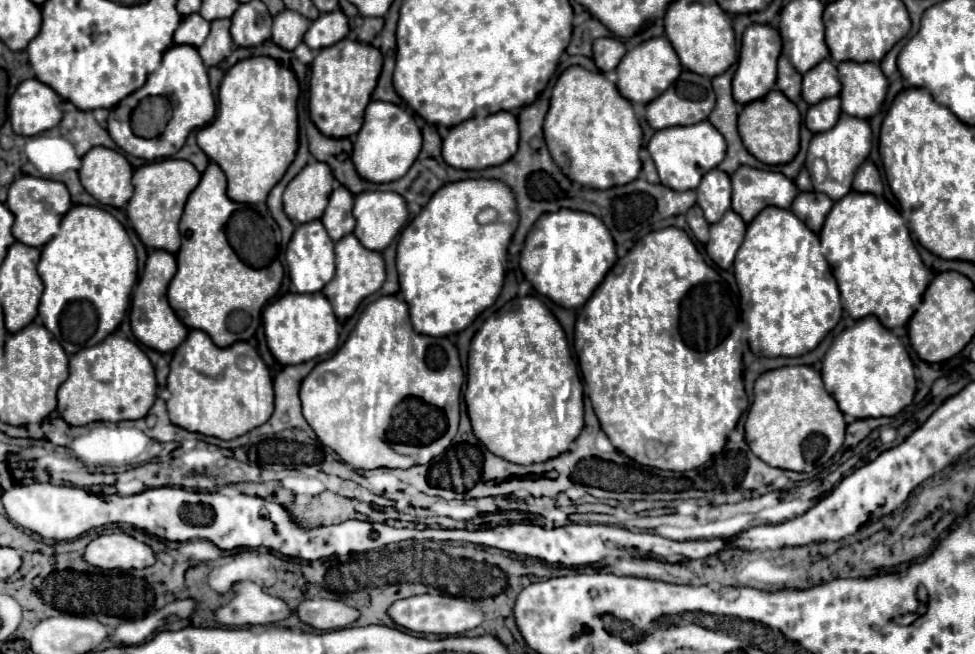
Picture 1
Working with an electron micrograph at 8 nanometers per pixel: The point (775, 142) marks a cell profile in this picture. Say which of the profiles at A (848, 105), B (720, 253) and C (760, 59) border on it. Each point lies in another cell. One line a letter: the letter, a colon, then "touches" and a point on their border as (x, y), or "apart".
A: apart
B: apart
C: touches (758, 98)

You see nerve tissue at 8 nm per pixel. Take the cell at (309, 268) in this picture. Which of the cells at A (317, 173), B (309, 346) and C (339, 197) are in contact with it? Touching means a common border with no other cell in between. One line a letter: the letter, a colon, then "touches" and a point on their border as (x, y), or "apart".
A: touches (307, 221)
B: touches (306, 293)
C: touches (326, 231)

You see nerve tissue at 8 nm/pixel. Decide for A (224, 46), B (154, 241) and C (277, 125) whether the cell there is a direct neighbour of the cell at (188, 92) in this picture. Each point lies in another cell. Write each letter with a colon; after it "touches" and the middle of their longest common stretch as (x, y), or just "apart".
A: touches (202, 59)
B: touches (161, 158)
C: touches (214, 117)

